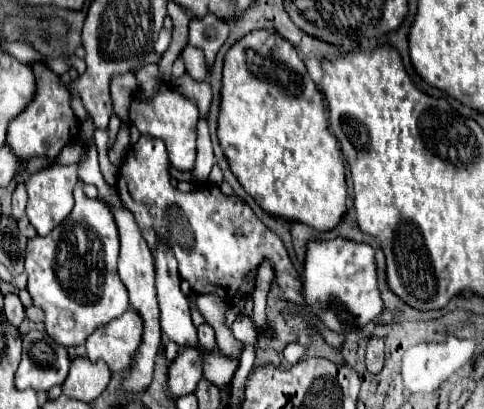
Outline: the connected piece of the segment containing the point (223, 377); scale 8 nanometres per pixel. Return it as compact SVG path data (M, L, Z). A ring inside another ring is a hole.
M205 353L205 379L215 383L219 389L225 389L235 373L237 361L229 361L227 357L221 357L221 353Z

